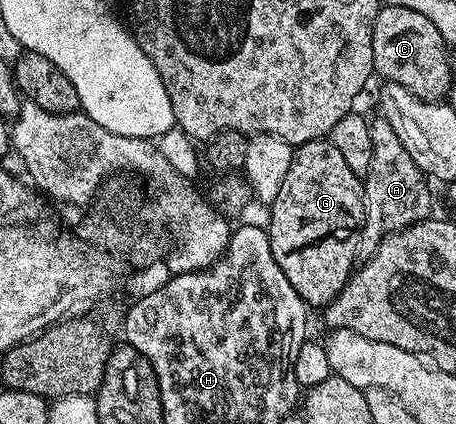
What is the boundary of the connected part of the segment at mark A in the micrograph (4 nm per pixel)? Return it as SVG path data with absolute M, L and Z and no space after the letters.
M376 117L370 123L370 137L373 138L373 157L370 159L369 171L362 176L364 224L360 226L360 240L356 246L356 258L360 261L369 259L376 252L376 246L393 231L420 223L433 214L429 180L418 169L418 165L414 165L414 157L406 153L402 141L398 141L398 133L390 129L383 117Z

